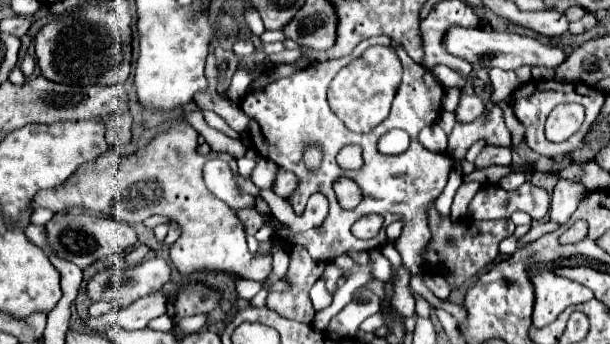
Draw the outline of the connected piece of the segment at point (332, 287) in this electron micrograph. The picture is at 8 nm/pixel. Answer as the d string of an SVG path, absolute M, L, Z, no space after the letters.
M326 265L326 269L324 269L324 279L326 279L326 287L328 287L330 293L336 291L336 281L338 281L342 275L344 275L344 273L342 273L342 269L340 269L338 265Z

